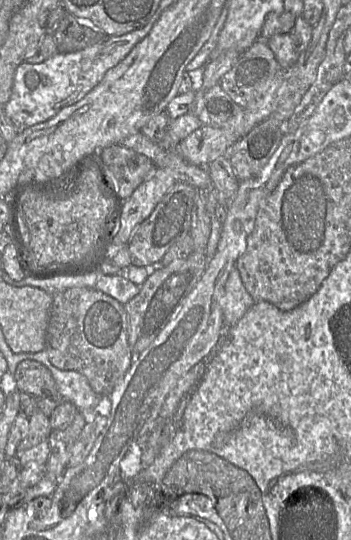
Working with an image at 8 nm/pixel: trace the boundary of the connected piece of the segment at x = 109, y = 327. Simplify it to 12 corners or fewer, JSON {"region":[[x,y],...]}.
{"region":[[208,262],[155,269],[124,305],[53,294],[44,349],[109,395],[177,315]]}

